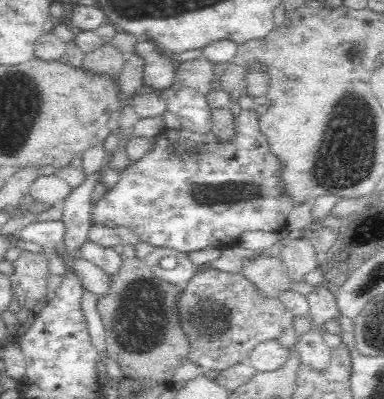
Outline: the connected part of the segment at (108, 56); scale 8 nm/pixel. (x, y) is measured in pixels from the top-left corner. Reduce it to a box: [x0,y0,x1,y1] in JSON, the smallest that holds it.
[81,42,126,77]

